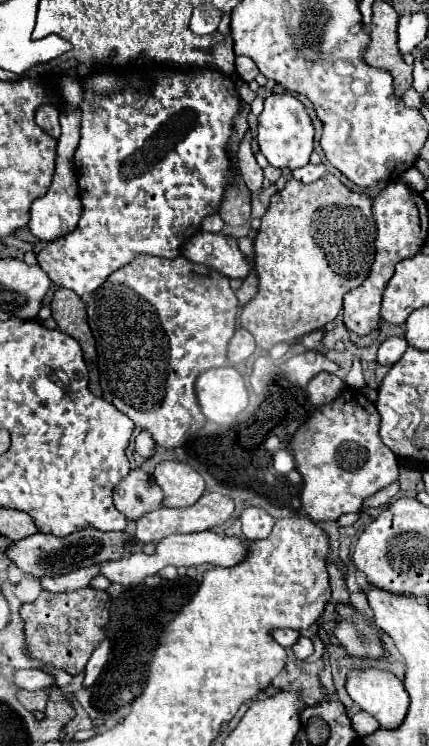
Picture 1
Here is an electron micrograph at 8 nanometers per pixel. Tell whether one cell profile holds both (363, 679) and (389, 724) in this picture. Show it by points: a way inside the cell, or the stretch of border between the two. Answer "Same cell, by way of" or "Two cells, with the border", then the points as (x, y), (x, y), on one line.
Same cell, by way of (389, 722)

